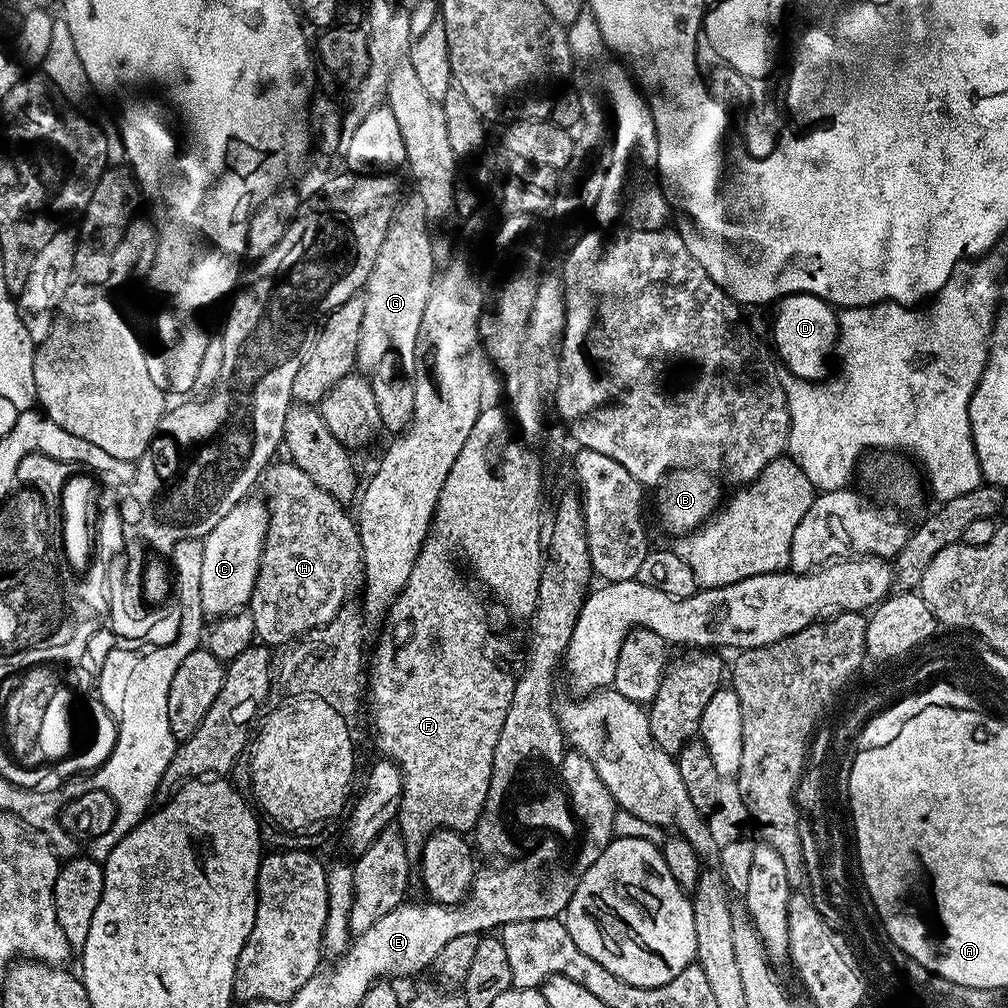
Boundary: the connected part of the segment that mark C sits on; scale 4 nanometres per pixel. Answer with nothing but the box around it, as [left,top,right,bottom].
[200,498,268,618]

